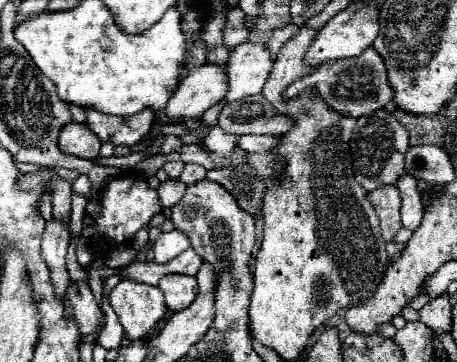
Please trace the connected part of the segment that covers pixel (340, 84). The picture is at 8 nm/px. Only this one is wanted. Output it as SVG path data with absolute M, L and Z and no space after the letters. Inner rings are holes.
M373 47L365 49L359 57L351 57L345 61L331 61L321 65L319 69L313 69L309 75L293 81L283 91L283 97L285 101L293 99L307 89L315 89L317 97L321 97L329 105L329 109L337 111L339 115L355 119L361 115L369 115L377 109L383 109L393 99L393 93L389 93L389 85L385 81L385 65L381 57L377 57L377 51Z

